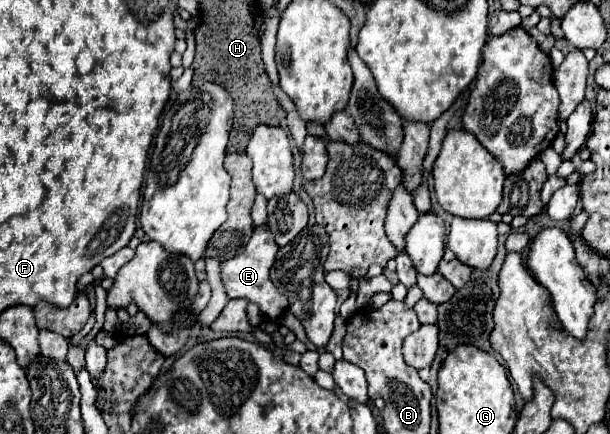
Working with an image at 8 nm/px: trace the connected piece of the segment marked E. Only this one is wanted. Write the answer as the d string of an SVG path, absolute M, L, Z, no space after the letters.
M260 226L254 230L254 234L252 234L252 238L250 238L250 242L242 254L238 254L230 260L224 260L220 264L220 280L224 284L226 296L228 298L244 298L248 302L258 304L260 312L268 320L278 320L288 308L286 296L270 280L270 268L274 264L276 252L278 252L278 244L274 242L274 236L270 234L270 230L266 226Z

